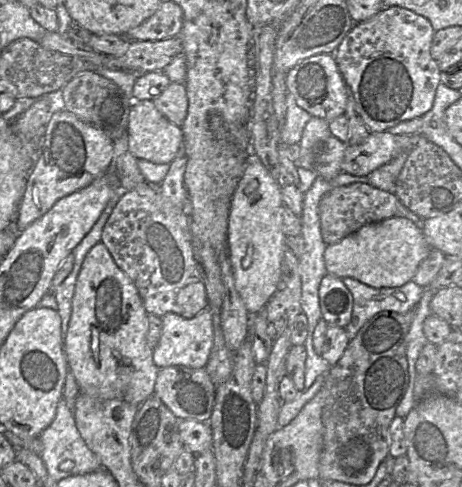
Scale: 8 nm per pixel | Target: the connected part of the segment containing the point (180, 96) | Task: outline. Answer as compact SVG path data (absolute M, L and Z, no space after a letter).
M185 82L170 83L153 103L156 109L171 123L181 128L188 111Z

